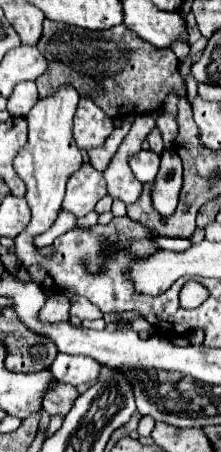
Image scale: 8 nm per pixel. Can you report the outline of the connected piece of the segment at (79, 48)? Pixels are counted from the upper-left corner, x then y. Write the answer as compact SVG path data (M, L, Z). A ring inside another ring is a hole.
M44 20L44 32L36 48L48 60L48 72L36 82L40 98L54 94L62 86L72 86L80 96L92 98L110 118L124 118L136 112L152 114L160 110L170 92L178 98L186 96L174 52L144 42L124 24L108 30L84 30Z

